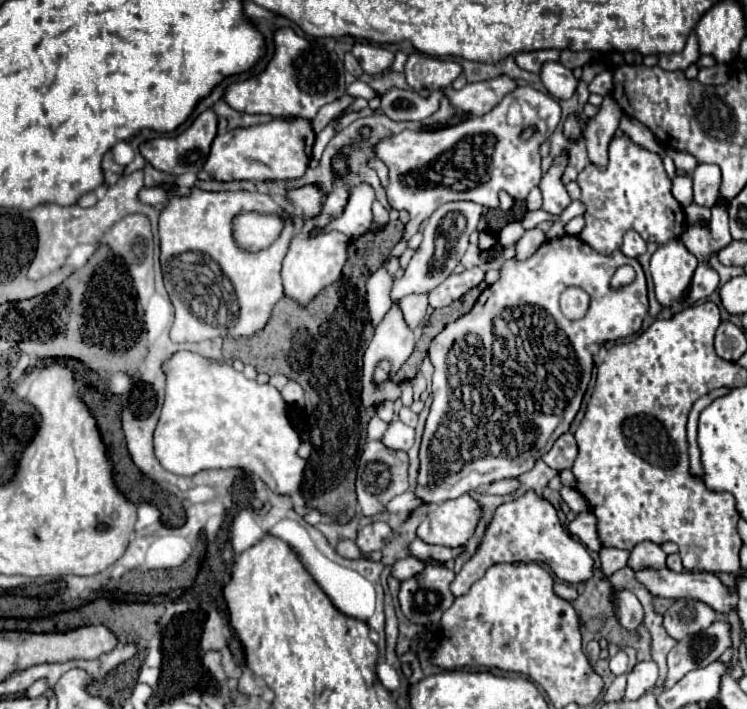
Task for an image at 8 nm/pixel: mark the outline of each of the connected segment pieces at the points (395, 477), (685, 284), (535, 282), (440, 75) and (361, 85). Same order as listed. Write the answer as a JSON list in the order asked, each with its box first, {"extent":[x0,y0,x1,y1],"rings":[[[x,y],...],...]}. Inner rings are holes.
[{"extent":[357,441,409,517],"rings":[[[369,441],[357,467],[357,501],[365,517],[385,513],[387,503],[409,489],[409,457],[405,451],[393,451],[381,441]]]},{"extent":[651,239,697,307],"rings":[[[681,239],[661,245],[651,257],[651,275],[657,301],[673,307],[689,295],[689,285],[697,269],[697,257],[691,255]]]},{"extent":[415,235,649,503],"rings":[[[563,235],[559,239],[553,239],[553,241],[547,241],[543,243],[533,257],[529,257],[527,261],[515,261],[515,259],[509,259],[503,267],[501,267],[501,277],[497,283],[489,285],[477,299],[475,307],[465,313],[463,317],[459,317],[457,321],[449,323],[433,341],[431,341],[431,347],[429,347],[429,359],[435,367],[435,373],[433,373],[433,403],[431,403],[431,413],[427,417],[427,423],[425,423],[425,433],[423,433],[423,443],[421,443],[421,451],[419,451],[419,457],[421,457],[421,469],[419,469],[419,487],[415,489],[415,493],[425,501],[425,503],[443,503],[447,499],[455,499],[463,493],[469,493],[471,489],[477,489],[479,485],[487,485],[487,483],[493,483],[493,481],[499,481],[499,479],[507,479],[507,477],[519,477],[523,473],[527,473],[529,469],[533,469],[535,461],[543,455],[543,449],[545,449],[545,443],[549,441],[551,433],[557,429],[557,425],[561,423],[561,417],[563,411],[571,405],[571,409],[579,409],[579,403],[583,401],[583,395],[587,391],[587,385],[591,381],[591,371],[593,371],[593,355],[599,353],[601,345],[605,345],[607,341],[617,341],[617,339],[623,339],[623,337],[629,337],[633,333],[637,333],[641,329],[641,323],[643,323],[643,317],[647,315],[649,311],[649,301],[647,301],[647,281],[645,281],[645,273],[639,265],[637,259],[629,259],[625,257],[621,251],[613,251],[609,255],[603,255],[595,249],[591,249],[587,243],[583,243],[579,237],[573,237],[573,235]],[[621,265],[631,265],[635,271],[637,271],[637,279],[631,283],[631,285],[623,285],[623,287],[611,287],[611,277],[613,273],[621,267]],[[565,287],[581,287],[583,291],[589,293],[591,297],[591,303],[589,303],[589,309],[585,313],[583,319],[567,319],[561,309],[559,309],[559,295]],[[499,323],[503,325],[503,331],[497,331],[497,325]],[[449,375],[457,375],[457,385],[451,383]]]},{"extent":[405,53,463,89],"rings":[[[411,53],[405,63],[405,75],[411,89],[441,89],[449,87],[453,79],[457,79],[463,73],[463,67],[455,61],[443,61],[435,59],[423,53]]]},{"extent":[347,81,377,99],"rings":[[[355,81],[347,87],[347,93],[349,95],[355,95],[355,97],[365,97],[365,99],[373,99],[377,93],[365,83],[365,81]]]}]

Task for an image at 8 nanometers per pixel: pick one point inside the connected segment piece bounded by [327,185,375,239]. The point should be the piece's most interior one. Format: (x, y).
(356, 219)

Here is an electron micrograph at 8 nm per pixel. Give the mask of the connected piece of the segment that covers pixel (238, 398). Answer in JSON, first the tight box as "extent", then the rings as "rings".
{"extent":[155,351,307,495],"rings":[[[179,351],[165,365],[167,373],[167,393],[161,411],[161,419],[155,429],[155,457],[161,465],[177,475],[195,475],[205,469],[241,469],[247,471],[275,493],[287,495],[301,491],[301,481],[305,475],[307,461],[297,455],[301,445],[299,433],[287,419],[287,405],[281,393],[273,385],[259,385],[257,381],[245,379],[243,373],[235,371],[227,363],[209,363],[197,353]]]}

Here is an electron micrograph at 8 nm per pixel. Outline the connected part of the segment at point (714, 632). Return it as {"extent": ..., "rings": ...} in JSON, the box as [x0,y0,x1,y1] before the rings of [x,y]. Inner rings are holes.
{"extent":[665,619,731,687],"rings":[[[723,619],[715,621],[705,631],[681,639],[667,655],[669,673],[665,687],[675,685],[689,671],[717,661],[729,647],[731,647],[731,625]]]}

